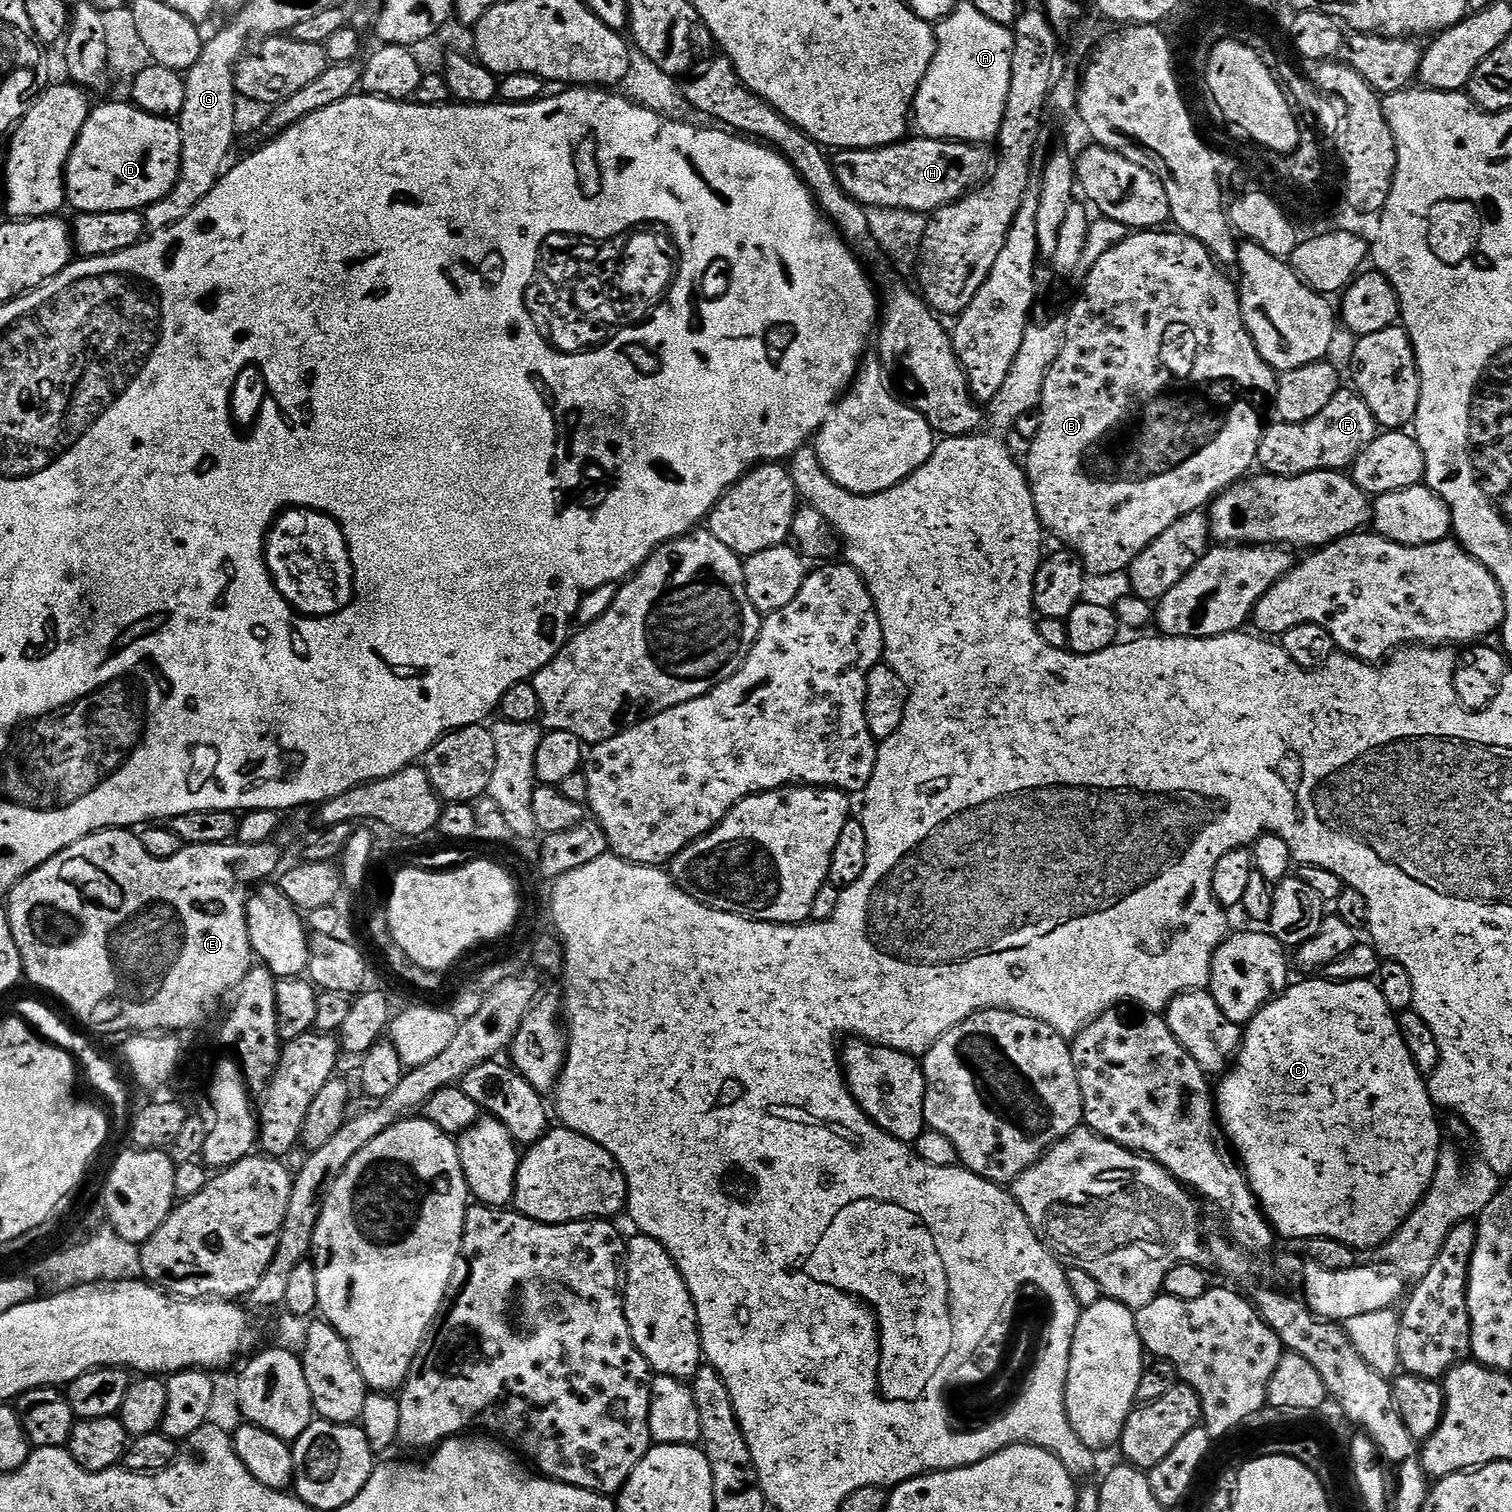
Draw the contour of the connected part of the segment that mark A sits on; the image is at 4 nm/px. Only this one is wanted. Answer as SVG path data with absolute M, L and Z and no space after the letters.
M962 2L950 15L939 21L934 28L936 34L936 49L934 50L934 58L930 62L930 66L926 70L926 74L920 83L920 89L916 91L916 99L914 101L914 124L918 129L919 135L929 136L935 140L961 140L967 144L987 145L987 140L995 141L997 139L1000 127L1002 126L1002 118L1006 114L1006 94L1010 88L1010 58L1012 57L1012 28L999 24L998 22L990 22L990 18L986 18L986 14L982 14L982 10L976 9L970 2Z

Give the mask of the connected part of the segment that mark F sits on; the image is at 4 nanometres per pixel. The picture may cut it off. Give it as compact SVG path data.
M1348 386L1341 387L1340 392L1334 394L1334 398L1330 398L1330 403L1315 418L1297 424L1275 423L1269 423L1265 427L1256 455L1256 464L1264 467L1261 469L1270 476L1301 476L1311 472L1338 472L1351 469L1360 451L1378 435L1378 425L1374 414L1370 414L1370 406L1366 406L1362 397Z

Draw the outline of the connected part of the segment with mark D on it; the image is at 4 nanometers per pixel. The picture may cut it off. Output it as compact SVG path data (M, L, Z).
M131 102L99 104L86 118L64 168L64 191L77 213L131 212L163 200L180 176L182 138L175 119L146 114Z

